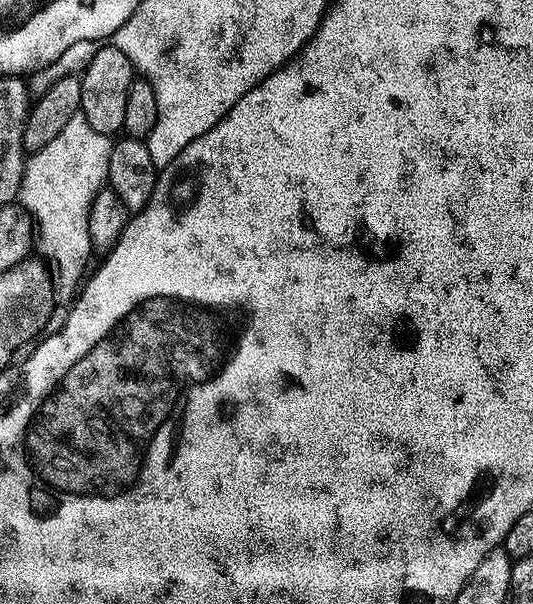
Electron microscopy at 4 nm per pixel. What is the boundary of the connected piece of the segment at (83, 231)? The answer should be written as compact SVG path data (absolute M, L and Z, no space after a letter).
M79 114L64 125L64 130L60 130L44 150L29 153L26 161L18 200L21 207L30 213L36 229L36 252L48 265L50 286L59 305L69 305L75 299L87 275L86 259L92 253L88 214L92 198L107 187L111 154L111 137L100 134L100 130L88 123L88 118Z

